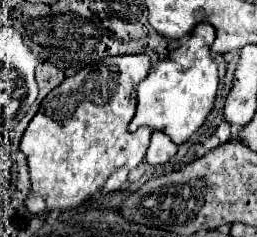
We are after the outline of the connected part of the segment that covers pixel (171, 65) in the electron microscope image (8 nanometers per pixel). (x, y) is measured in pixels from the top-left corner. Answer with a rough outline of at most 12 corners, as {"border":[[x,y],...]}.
{"border":[[215,29],[187,43],[137,87],[129,131],[151,135],[149,165],[167,163],[201,129],[217,97]]}

